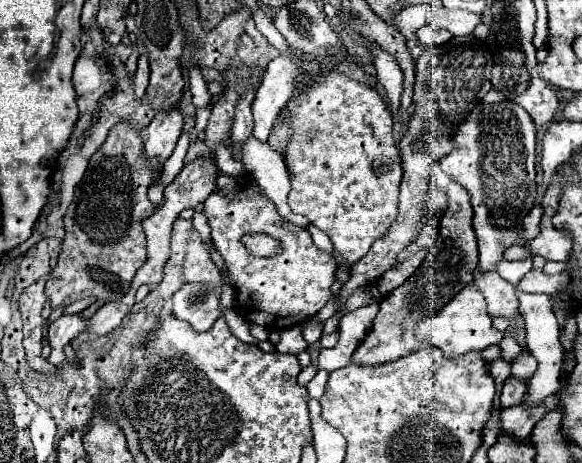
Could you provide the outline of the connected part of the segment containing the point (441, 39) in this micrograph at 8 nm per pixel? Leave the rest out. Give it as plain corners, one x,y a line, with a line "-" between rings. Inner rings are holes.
424,25
418,31
418,43
420,45
444,45
446,41
452,39
452,33
448,29
442,29
438,25

